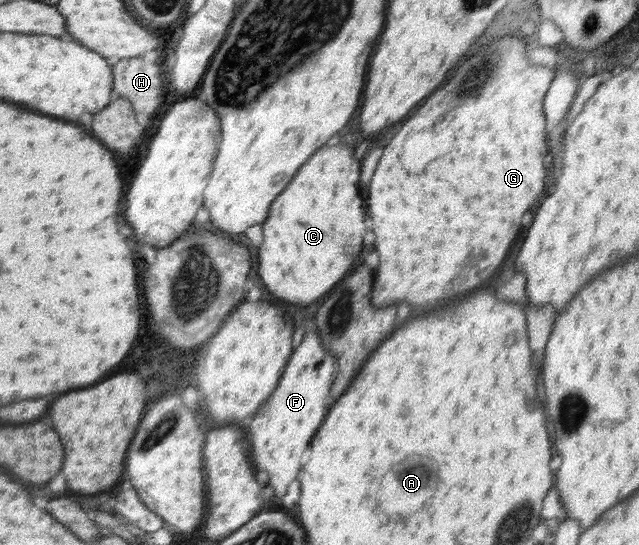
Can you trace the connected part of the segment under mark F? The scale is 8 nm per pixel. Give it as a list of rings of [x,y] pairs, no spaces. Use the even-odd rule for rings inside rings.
[[[308,329],[300,344],[293,350],[282,377],[278,381],[278,386],[270,394],[270,397],[262,403],[262,406],[258,408],[254,419],[247,427],[247,431],[250,432],[253,438],[252,451],[249,452],[249,455],[253,461],[254,469],[257,472],[264,470],[270,475],[272,483],[268,483],[267,489],[274,493],[274,499],[283,497],[284,493],[286,493],[286,487],[290,485],[290,481],[294,481],[298,471],[302,469],[311,439],[322,425],[328,412],[326,401],[337,373],[338,358],[327,353],[327,349],[320,342],[315,329]]]

